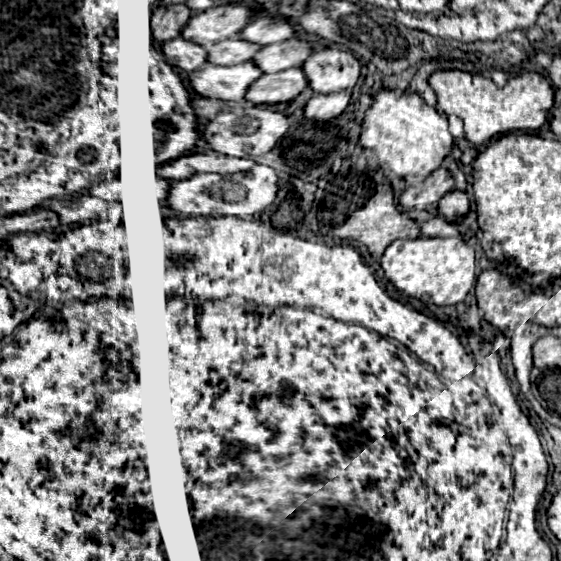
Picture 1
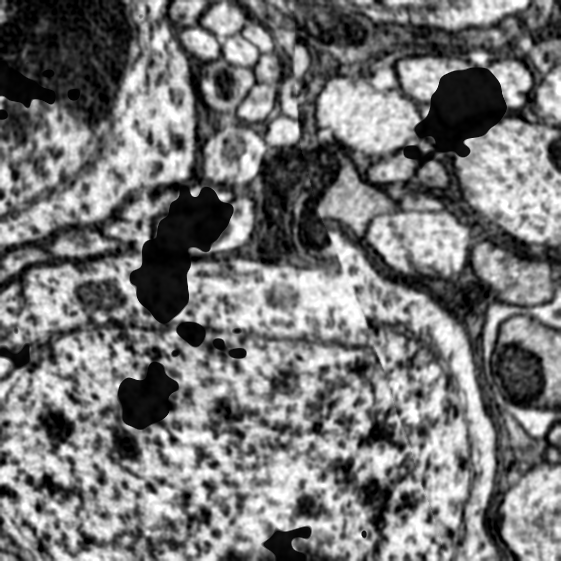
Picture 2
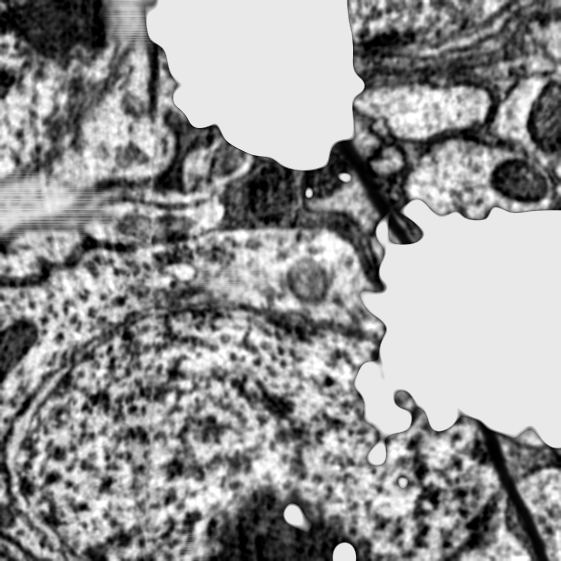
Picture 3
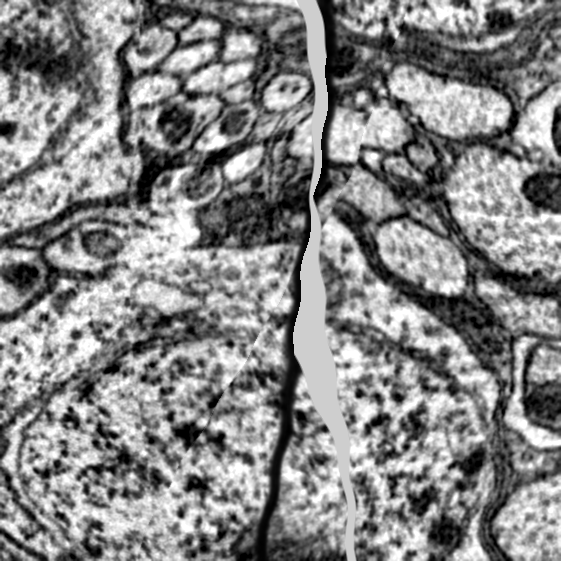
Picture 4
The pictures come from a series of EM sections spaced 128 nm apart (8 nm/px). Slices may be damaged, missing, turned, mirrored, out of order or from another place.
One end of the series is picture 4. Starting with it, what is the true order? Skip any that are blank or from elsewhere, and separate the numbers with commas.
4, 3, 2, 1

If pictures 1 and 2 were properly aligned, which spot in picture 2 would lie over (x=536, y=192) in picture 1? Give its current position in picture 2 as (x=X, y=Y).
(x=529, y=171)

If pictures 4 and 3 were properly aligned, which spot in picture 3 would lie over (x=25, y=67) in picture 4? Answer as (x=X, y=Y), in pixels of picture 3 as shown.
(x=46, y=36)

